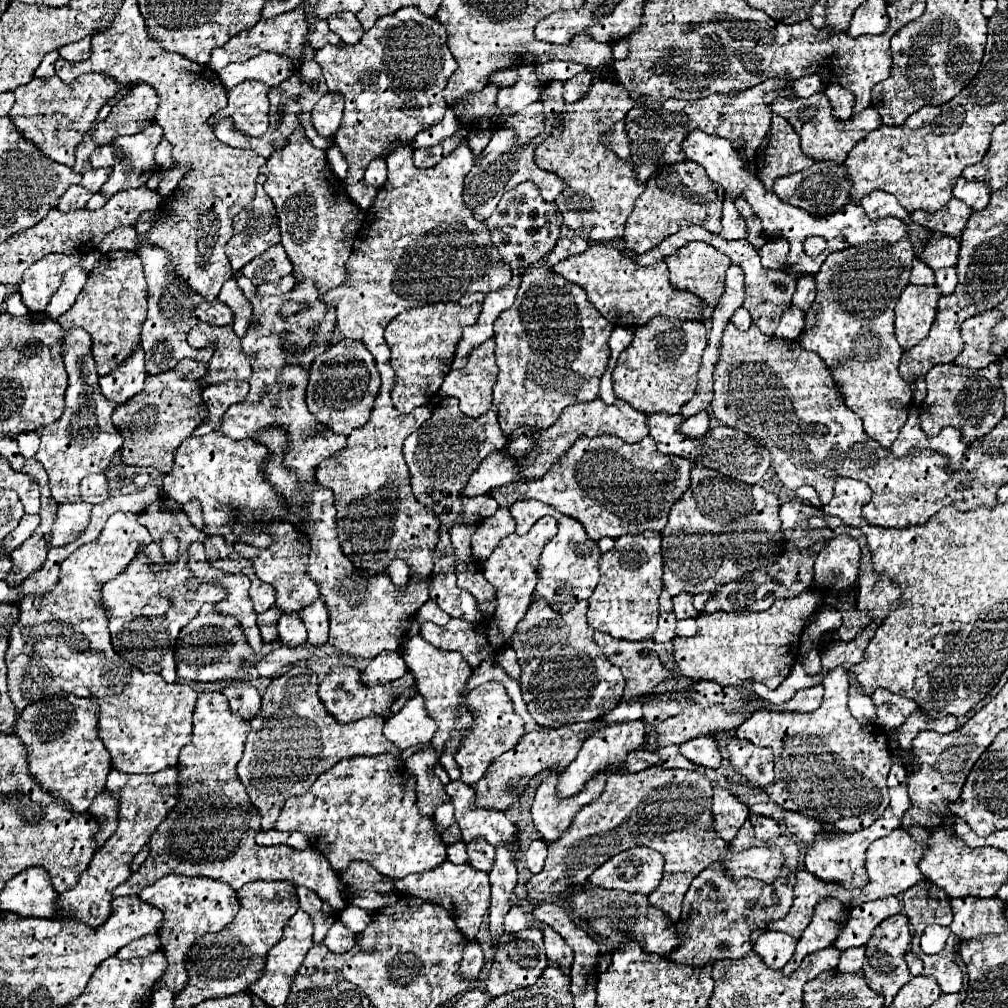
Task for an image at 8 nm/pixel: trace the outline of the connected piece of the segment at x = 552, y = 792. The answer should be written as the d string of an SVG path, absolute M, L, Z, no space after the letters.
M550 770L550 774L548 774L548 776L544 778L544 782L538 786L536 798L534 798L534 804L532 804L532 820L534 820L534 826L538 828L538 832L542 834L542 838L544 838L546 842L556 842L556 840L570 828L574 816L576 816L584 806L588 806L590 802L594 802L596 798L600 798L600 794L604 792L606 778L608 778L608 774L598 772L598 774L594 774L594 778L590 778L590 780L584 784L584 788L582 788L578 794L568 796L568 798L562 798L562 796L558 796L558 792L556 792L556 784L558 784L560 776L562 776L562 772Z

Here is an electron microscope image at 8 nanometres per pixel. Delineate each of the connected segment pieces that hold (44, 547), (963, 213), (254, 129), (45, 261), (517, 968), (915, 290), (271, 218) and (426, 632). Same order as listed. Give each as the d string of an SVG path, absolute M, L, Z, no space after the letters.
M50 496L50 502L48 504L42 504L40 506L40 526L36 528L36 532L24 542L20 544L12 554L12 570L8 572L6 576L6 582L10 588L18 590L22 586L22 582L36 570L40 570L46 562L46 556L48 556L48 544L50 544L50 528L56 520L56 510L58 510L58 504L54 502L54 498Z
M950 198L950 202L942 210L936 210L936 212L926 212L926 210L918 212L916 210L910 214L910 218L914 224L920 224L934 232L958 238L966 226L966 220L970 214L972 214L972 210L962 200Z
M252 82L252 84L238 84L232 90L228 90L228 106L218 112L216 118L208 120L208 126L216 128L218 122L222 120L232 120L234 128L246 136L262 136L268 130L268 100L270 86L262 86L262 82Z
M90 252L90 254L58 254L51 253L44 256L42 260L34 262L26 274L24 280L20 284L20 294L24 304L32 310L32 312L44 312L52 294L58 290L60 280L64 276L64 272L74 266L76 262L80 262L84 266L86 272L94 270L94 266L98 264L100 252Z
M528 928L518 934L504 932L498 940L498 946L494 946L494 950L496 950L496 956L486 982L486 990L490 996L500 996L518 988L532 986L538 980L538 974L542 974L542 970L548 964L546 952L542 950L542 932L538 928Z
M908 284L896 304L896 340L904 350L910 350L930 332L940 290L936 286L914 286Z
M262 174L256 178L256 196L254 200L238 214L234 216L234 236L230 238L228 246L226 246L226 254L230 258L230 266L232 270L242 270L250 260L254 260L256 256L260 256L262 252L266 252L270 246L280 242L280 226L278 226L278 216L274 210L274 204L270 200L270 196L264 192L264 178Z
M450 620L446 626L422 622L420 634L432 646L444 650L458 650L472 668L476 668L486 658L494 658L502 642L502 638L498 638L498 630L494 630L494 624L490 620L488 630L484 630L484 624L470 626L470 622L462 620Z

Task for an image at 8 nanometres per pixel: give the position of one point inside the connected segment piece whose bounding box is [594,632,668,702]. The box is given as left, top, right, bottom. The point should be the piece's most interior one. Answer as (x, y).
(644, 673)

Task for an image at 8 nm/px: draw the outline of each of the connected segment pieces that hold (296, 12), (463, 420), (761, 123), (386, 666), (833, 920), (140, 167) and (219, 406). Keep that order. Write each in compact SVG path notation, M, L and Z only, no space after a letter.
M300 4L294 10L278 14L278 16L268 18L268 20L260 18L250 30L242 30L240 34L232 36L222 48L214 50L208 66L218 72L226 64L246 62L246 60L250 60L250 58L254 58L254 56L258 56L262 52L274 52L274 54L290 58L292 60L292 70L298 70L302 66L302 62L304 62L304 38L308 34L308 28L310 28L310 22L306 20L306 4Z
M444 398L432 412L430 420L426 420L406 442L404 442L404 458L410 468L412 492L418 502L430 508L440 520L440 530L450 528L450 522L458 522L458 518L470 518L470 522L480 524L484 518L492 516L498 510L498 502L490 500L490 496L462 498L458 490L462 490L462 482L470 478L476 470L478 462L488 454L502 450L506 444L506 436L498 426L498 412L494 406L482 414L480 418L468 418L460 410L458 398Z
M766 80L758 86L740 92L710 94L698 100L664 100L662 104L656 106L634 106L626 114L624 122L626 134L630 138L632 168L636 172L636 180L646 182L660 166L688 160L686 154L682 152L682 142L694 130L702 130L710 136L730 140L742 160L754 158L770 126L770 104L764 102L764 96L768 92L782 90L786 90L786 84L782 84L780 80Z
M382 652L378 654L368 668L362 672L362 682L364 684L382 684L382 682L392 682L408 672L402 654L400 652Z
M824 898L822 902L818 902L814 906L812 922L808 924L802 938L798 940L796 952L794 952L792 960L782 968L782 974L792 974L800 966L800 962L806 954L822 950L836 940L838 918L840 918L842 910L844 910L844 906L842 906L842 902L838 902L838 898Z
M150 124L134 136L122 136L114 140L118 146L118 162L114 164L108 182L102 192L110 198L118 190L138 188L158 170L154 164L154 150L162 140L162 128Z
M226 380L226 382L206 386L206 390L202 390L202 400L206 402L206 406L210 406L210 422L196 428L194 434L204 436L216 430L218 418L220 414L224 414L226 406L232 406L234 402L242 402L248 396L248 390L250 390L250 384L246 380Z

